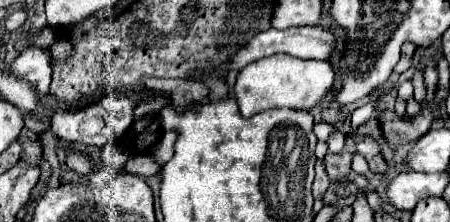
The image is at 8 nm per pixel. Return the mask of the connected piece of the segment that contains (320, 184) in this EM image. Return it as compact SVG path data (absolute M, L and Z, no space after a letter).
M318 160L318 162L316 162L316 180L314 180L314 186L312 186L314 196L316 196L316 198L322 196L322 194L326 192L328 184L330 184L330 180L328 180L328 174L326 174L326 170L324 170L324 162Z

